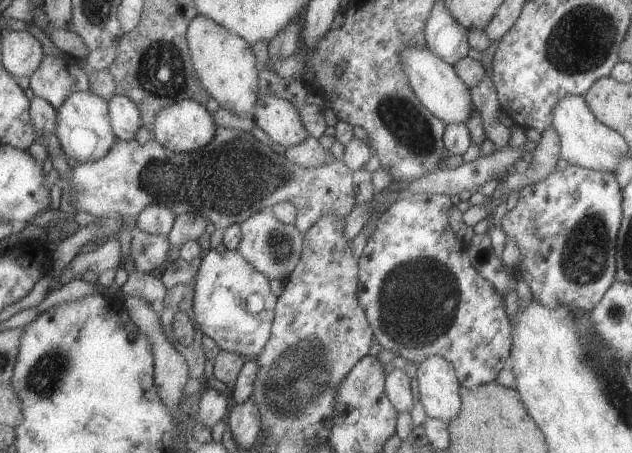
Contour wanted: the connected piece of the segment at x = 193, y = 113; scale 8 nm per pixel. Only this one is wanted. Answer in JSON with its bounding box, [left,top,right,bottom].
[155,100,220,153]

